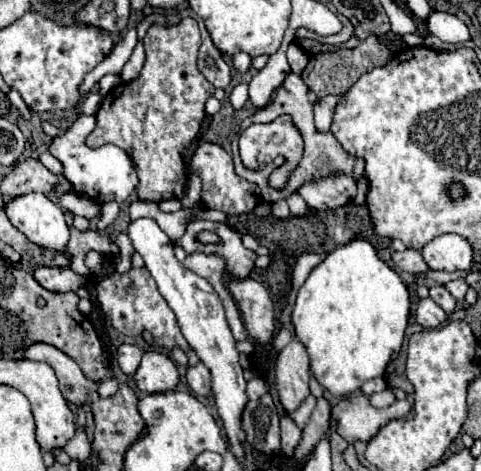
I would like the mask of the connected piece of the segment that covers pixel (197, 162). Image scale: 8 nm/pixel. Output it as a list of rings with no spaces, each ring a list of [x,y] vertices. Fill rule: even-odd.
[[[205,142],[201,144],[191,160],[189,160],[189,166],[193,170],[195,176],[201,178],[203,182],[203,192],[201,192],[201,204],[205,208],[213,208],[213,210],[221,210],[225,214],[245,214],[245,212],[251,212],[259,202],[261,202],[261,192],[259,192],[259,186],[257,184],[251,184],[247,182],[245,178],[239,178],[233,170],[233,160],[231,160],[231,154],[225,152],[221,146],[213,144],[213,142]]]

